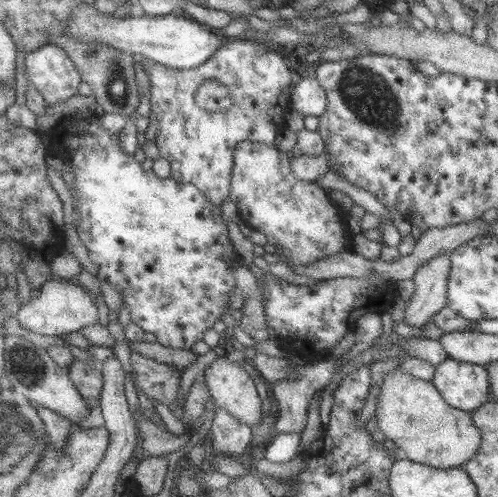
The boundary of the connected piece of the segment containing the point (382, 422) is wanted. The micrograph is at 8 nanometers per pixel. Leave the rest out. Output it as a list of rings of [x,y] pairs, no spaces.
[[[400,364],[384,377],[375,415],[378,418],[376,435],[396,444],[398,458],[432,468],[464,467],[482,444],[472,412],[450,406],[432,381],[410,376],[400,369]]]

